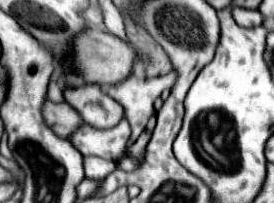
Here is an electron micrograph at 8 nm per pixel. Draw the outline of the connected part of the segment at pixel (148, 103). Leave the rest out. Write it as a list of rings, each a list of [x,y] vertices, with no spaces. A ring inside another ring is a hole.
[[[174,71],[162,77],[144,77],[138,79],[134,73],[126,77],[122,83],[114,83],[108,87],[108,95],[118,101],[124,107],[126,119],[132,125],[132,137],[130,137],[130,149],[138,145],[138,155],[146,149],[152,129],[156,125],[156,111],[154,111],[154,99],[160,97],[164,89],[170,89],[174,85]]]

